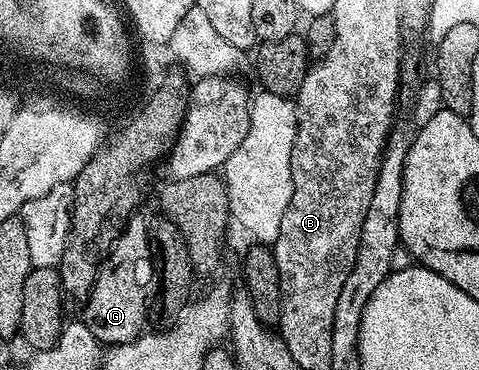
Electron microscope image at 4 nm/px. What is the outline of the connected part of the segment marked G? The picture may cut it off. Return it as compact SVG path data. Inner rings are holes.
M134 216L125 231L113 241L97 271L91 296L83 311L85 327L97 341L110 347L133 342L146 329L145 305L149 302L149 285L155 282L155 263L149 247L149 223Z

